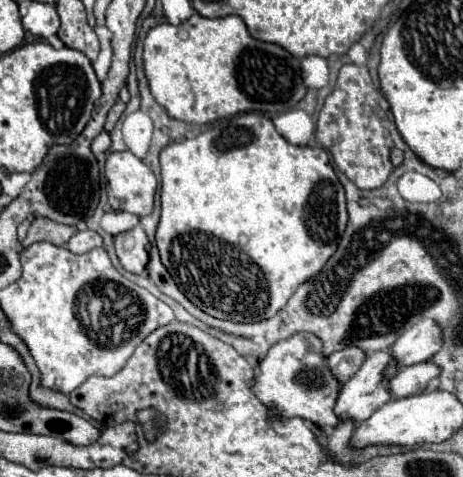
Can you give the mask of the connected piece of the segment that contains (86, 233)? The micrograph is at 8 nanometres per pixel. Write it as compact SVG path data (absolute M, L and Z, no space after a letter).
M83 229L83 231L77 231L69 241L67 241L67 249L71 251L71 253L77 253L77 255L81 255L81 253L87 253L87 251L91 251L91 249L95 249L95 247L101 247L101 237L95 233L95 231L91 231L91 229Z

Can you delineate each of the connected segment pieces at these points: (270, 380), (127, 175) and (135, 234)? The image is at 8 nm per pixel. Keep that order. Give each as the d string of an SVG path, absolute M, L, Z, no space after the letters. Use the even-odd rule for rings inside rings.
M297 333L279 341L269 349L259 363L261 375L255 377L253 393L267 407L275 407L283 417L301 417L319 427L339 425L341 421L333 413L333 405L339 393L339 381L327 369L327 361L321 353L321 341L311 333Z
M119 151L119 153L109 153L107 163L105 163L105 177L107 177L107 195L109 195L109 205L115 211L127 211L133 215L149 215L153 211L153 199L157 191L157 179L153 171L133 153L129 151Z
M141 225L115 235L115 253L129 273L143 273L149 261L149 239Z

